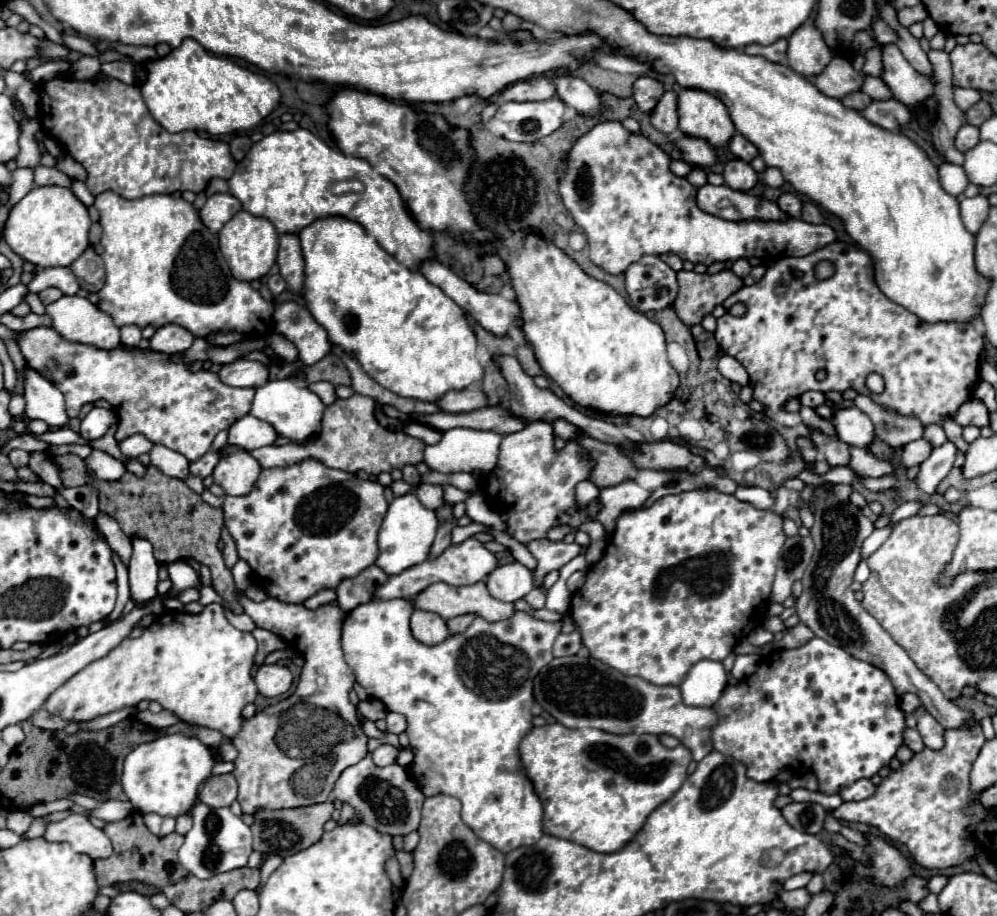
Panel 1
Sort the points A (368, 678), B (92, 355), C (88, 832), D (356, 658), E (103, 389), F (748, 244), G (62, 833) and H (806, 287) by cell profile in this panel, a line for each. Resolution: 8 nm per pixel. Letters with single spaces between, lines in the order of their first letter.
A D
B E
C G
F
H

